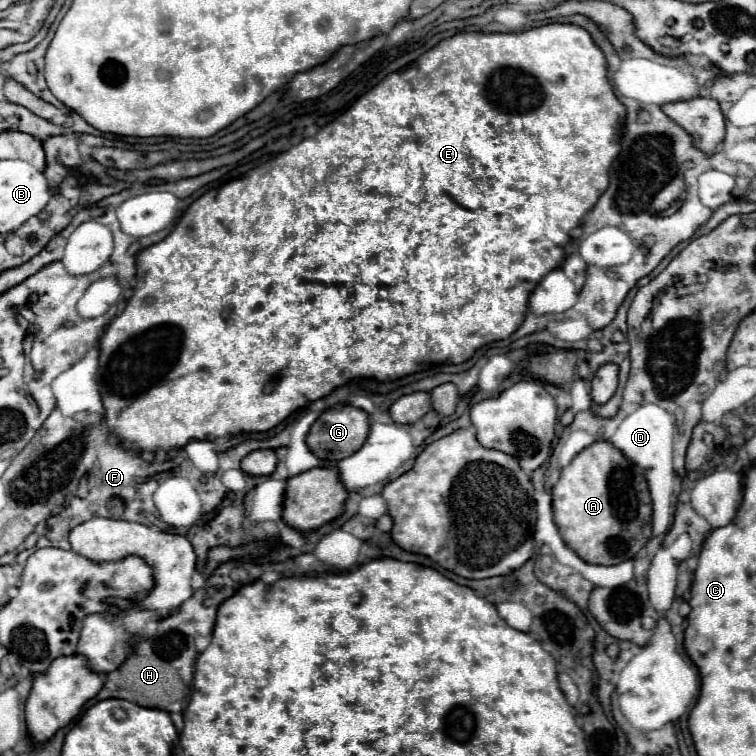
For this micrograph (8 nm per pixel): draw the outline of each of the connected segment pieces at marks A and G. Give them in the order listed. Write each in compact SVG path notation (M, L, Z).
M594 442L584 448L566 468L552 488L552 512L562 540L588 564L620 564L636 558L652 536L652 500L642 470L630 464L610 442Z
M352 406L328 410L312 424L306 444L320 460L336 464L362 448L368 428L368 414L364 410Z

